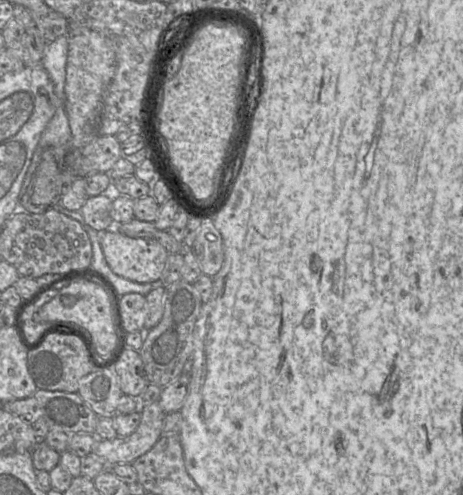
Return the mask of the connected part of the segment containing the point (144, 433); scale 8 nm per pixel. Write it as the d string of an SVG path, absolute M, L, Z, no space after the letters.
M158 401L140 406L139 412L141 421L132 434L98 441L92 453L112 465L131 464L147 453L161 437L167 413L162 410Z

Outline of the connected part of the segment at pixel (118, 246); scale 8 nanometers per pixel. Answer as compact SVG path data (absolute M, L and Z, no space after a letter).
M115 227L99 232L99 239L106 262L116 275L138 283L160 279L169 253L154 239L131 238Z

